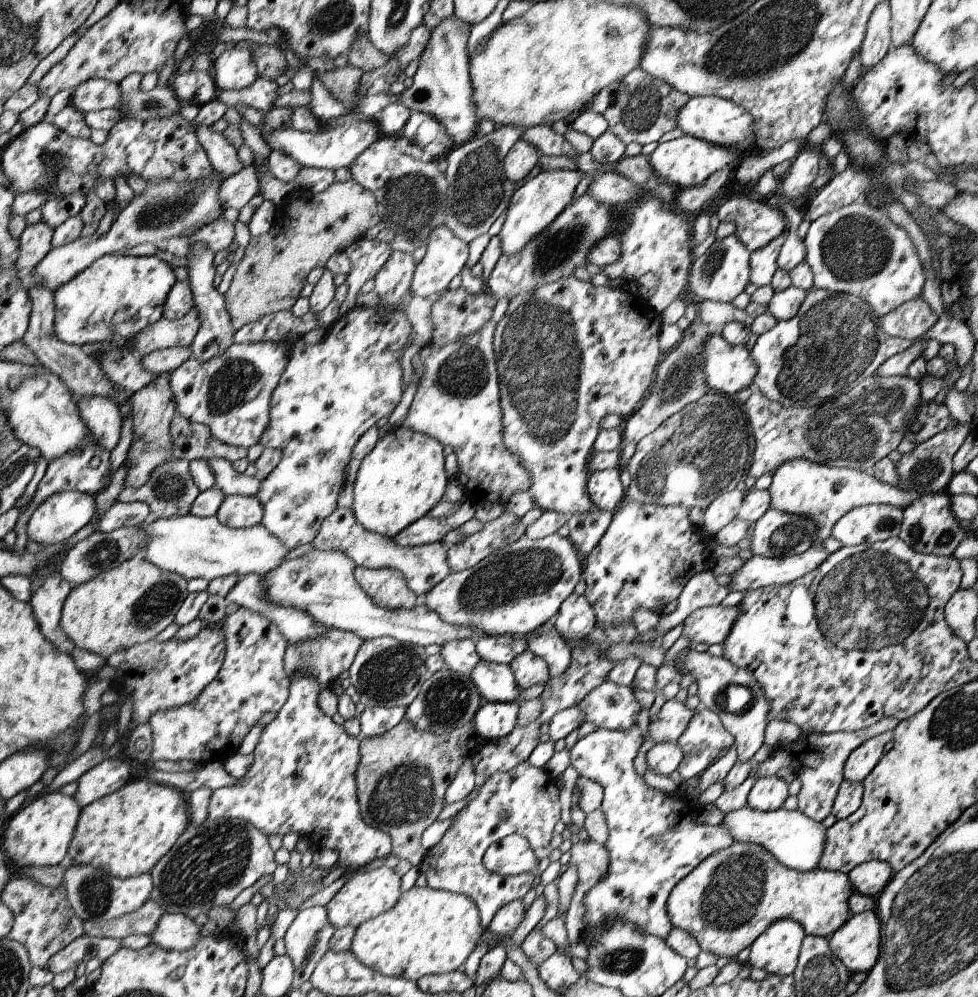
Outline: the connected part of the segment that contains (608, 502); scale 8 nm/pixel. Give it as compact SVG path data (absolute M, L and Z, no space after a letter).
M616 468L590 474L587 490L596 508L612 512L616 504L623 500L624 488L620 481L620 473Z

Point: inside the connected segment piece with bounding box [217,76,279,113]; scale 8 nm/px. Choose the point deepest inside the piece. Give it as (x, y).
(261, 94)

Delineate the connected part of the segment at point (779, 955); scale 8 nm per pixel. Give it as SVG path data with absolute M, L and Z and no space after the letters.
M777 920L750 945L746 965L770 975L792 975L806 935L798 921Z

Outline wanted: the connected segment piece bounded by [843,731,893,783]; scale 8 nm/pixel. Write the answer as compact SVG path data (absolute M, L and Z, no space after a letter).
M886 731L861 744L849 754L843 766L843 778L861 783L878 764L884 754L884 746L893 740L893 731Z

